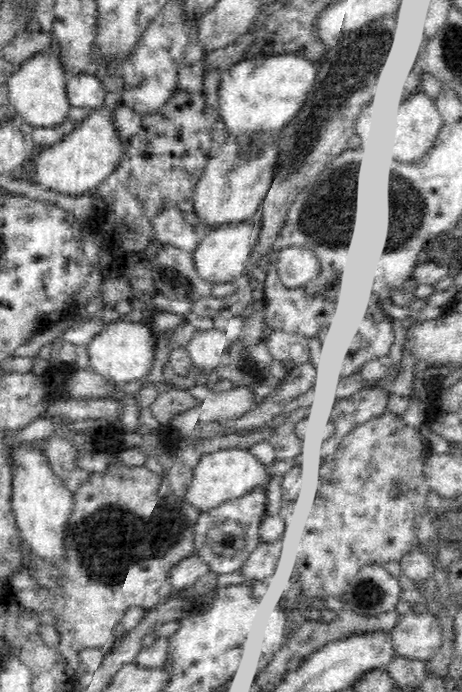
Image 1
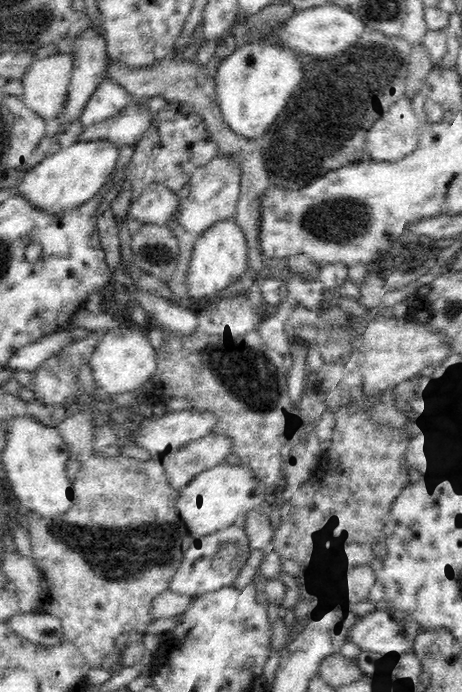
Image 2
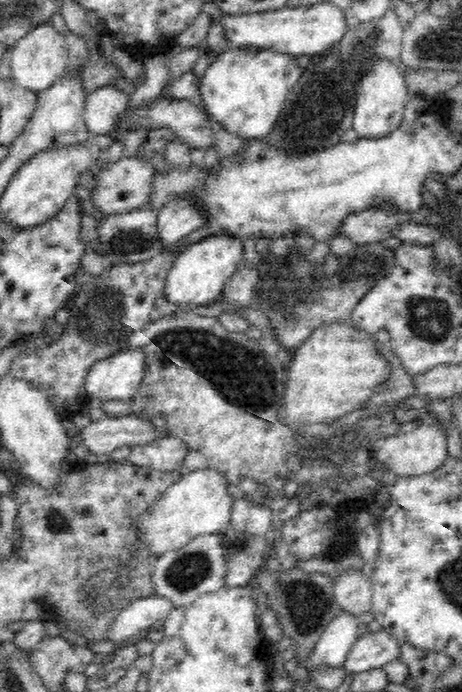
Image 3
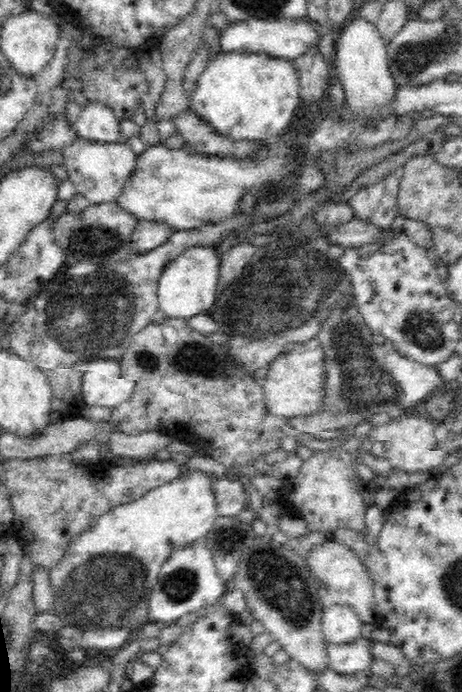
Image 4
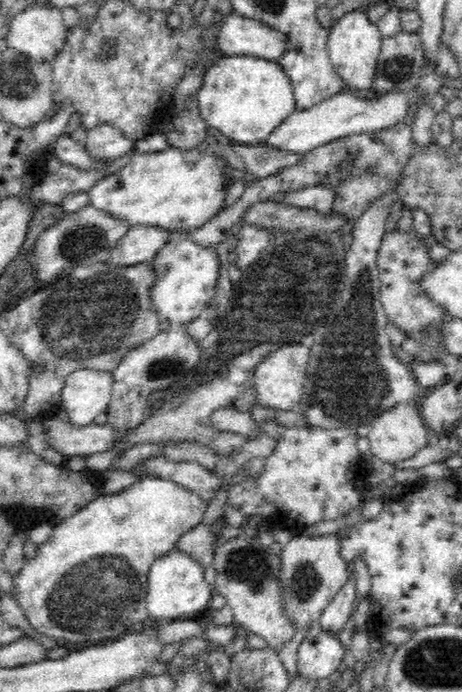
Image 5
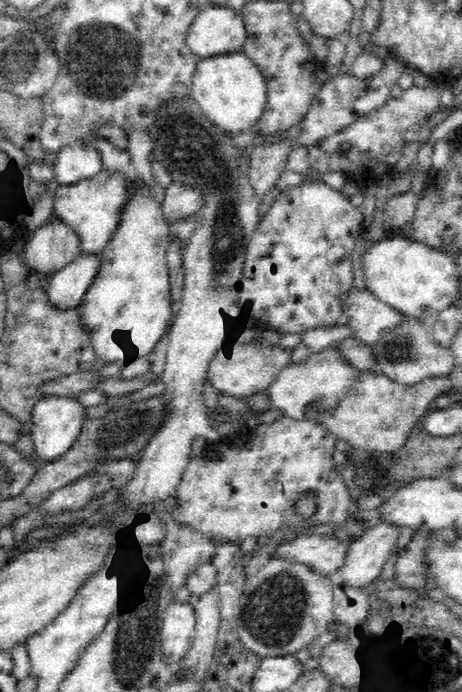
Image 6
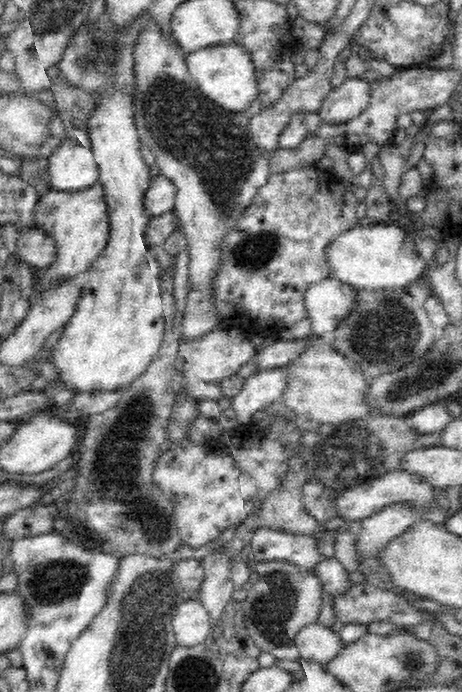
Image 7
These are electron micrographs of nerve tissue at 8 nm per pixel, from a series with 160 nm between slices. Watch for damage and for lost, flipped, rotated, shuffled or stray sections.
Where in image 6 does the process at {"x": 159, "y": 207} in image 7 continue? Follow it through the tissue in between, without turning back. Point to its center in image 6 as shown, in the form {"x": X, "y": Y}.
{"x": 178, "y": 202}

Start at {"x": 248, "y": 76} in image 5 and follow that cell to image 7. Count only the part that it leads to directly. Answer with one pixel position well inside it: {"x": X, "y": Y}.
{"x": 225, "y": 73}

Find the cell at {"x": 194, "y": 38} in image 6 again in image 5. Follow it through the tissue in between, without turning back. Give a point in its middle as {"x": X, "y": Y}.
{"x": 240, "y": 36}

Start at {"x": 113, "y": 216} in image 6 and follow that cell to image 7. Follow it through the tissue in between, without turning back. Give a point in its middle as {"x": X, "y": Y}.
{"x": 78, "y": 223}

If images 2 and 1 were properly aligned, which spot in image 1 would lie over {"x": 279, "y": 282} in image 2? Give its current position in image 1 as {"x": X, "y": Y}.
{"x": 274, "y": 279}

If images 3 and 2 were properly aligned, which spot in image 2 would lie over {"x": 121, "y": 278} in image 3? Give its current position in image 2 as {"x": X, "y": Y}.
{"x": 127, "y": 287}

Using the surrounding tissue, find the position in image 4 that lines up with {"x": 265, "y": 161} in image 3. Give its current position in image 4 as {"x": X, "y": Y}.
{"x": 264, "y": 167}

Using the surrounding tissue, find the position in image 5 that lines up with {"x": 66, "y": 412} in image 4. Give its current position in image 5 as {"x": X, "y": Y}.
{"x": 52, "y": 410}

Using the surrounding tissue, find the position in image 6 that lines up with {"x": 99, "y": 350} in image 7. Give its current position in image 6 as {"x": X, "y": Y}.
{"x": 96, "y": 343}

